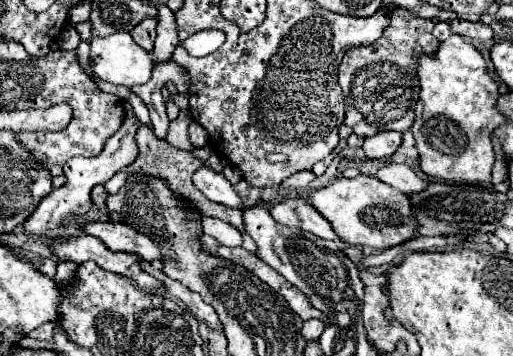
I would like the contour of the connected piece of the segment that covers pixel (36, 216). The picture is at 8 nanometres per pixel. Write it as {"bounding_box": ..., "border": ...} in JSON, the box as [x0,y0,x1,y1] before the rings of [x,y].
{"bounding_box":[24,115,136,239],"border":[[[130,115],[122,127],[116,131],[116,135],[112,135],[112,139],[108,139],[108,143],[104,145],[104,151],[96,157],[76,157],[70,159],[64,165],[64,175],[66,175],[66,185],[60,189],[54,189],[50,195],[46,195],[38,209],[26,219],[24,223],[24,233],[30,239],[36,239],[42,233],[50,233],[50,231],[62,231],[64,229],[64,219],[68,217],[82,217],[84,213],[88,213],[92,209],[92,199],[90,199],[90,191],[94,185],[98,183],[106,183],[116,171],[128,167],[134,159],[136,159],[136,141],[134,141],[134,133],[136,133],[136,117]]]}

